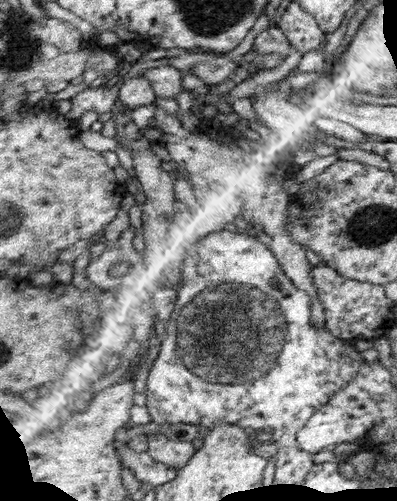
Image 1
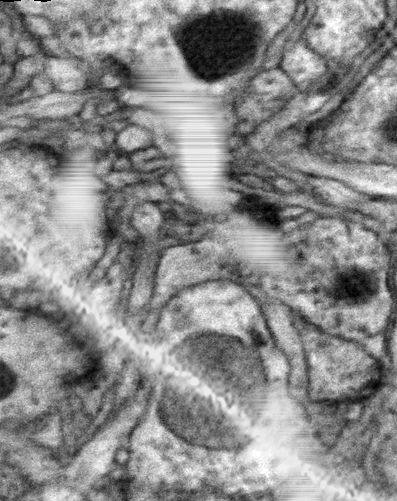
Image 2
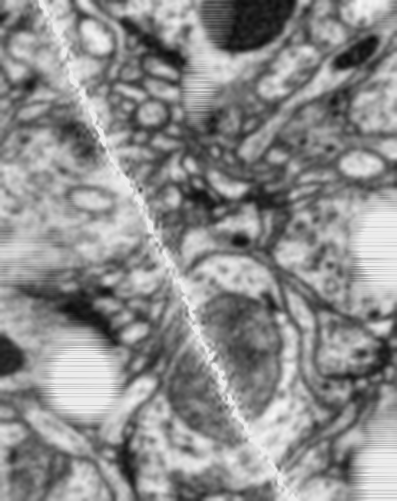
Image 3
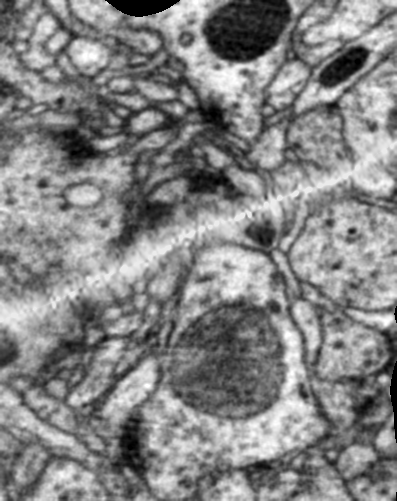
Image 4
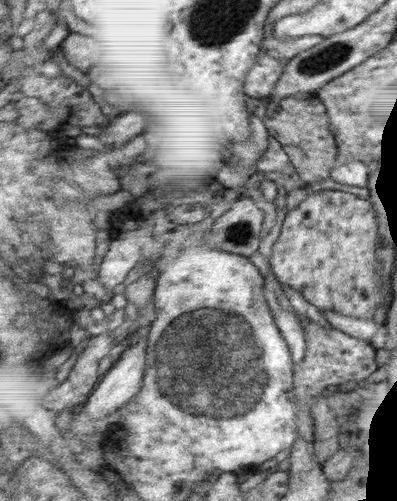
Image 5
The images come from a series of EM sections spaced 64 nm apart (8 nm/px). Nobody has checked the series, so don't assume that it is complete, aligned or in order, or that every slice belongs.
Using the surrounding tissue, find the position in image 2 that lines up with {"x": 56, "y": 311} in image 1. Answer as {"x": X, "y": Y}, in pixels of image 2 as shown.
{"x": 63, "y": 341}

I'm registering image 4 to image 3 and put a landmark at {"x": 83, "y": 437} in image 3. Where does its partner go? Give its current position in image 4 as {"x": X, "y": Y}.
{"x": 66, "y": 435}

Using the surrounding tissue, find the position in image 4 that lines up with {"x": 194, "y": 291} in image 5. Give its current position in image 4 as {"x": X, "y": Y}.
{"x": 219, "y": 288}

